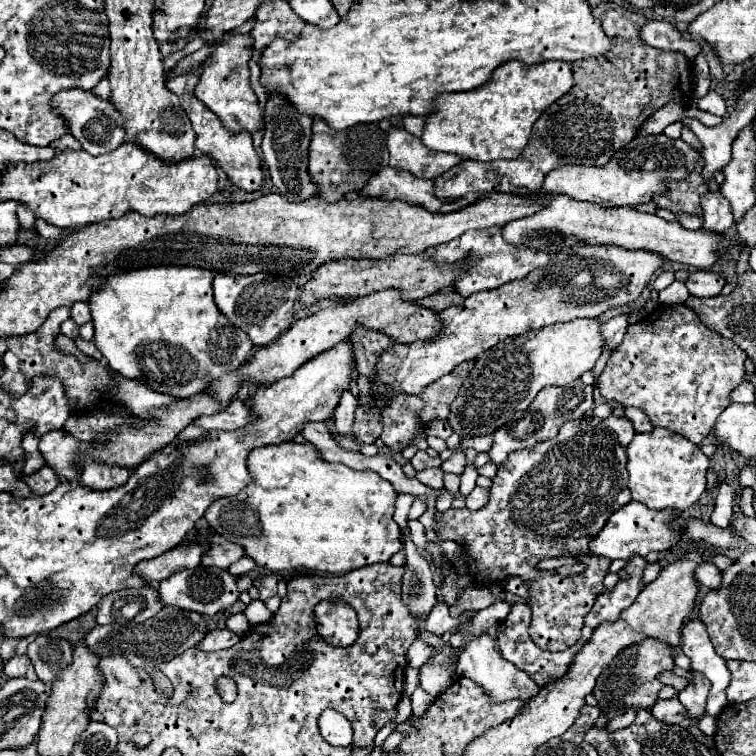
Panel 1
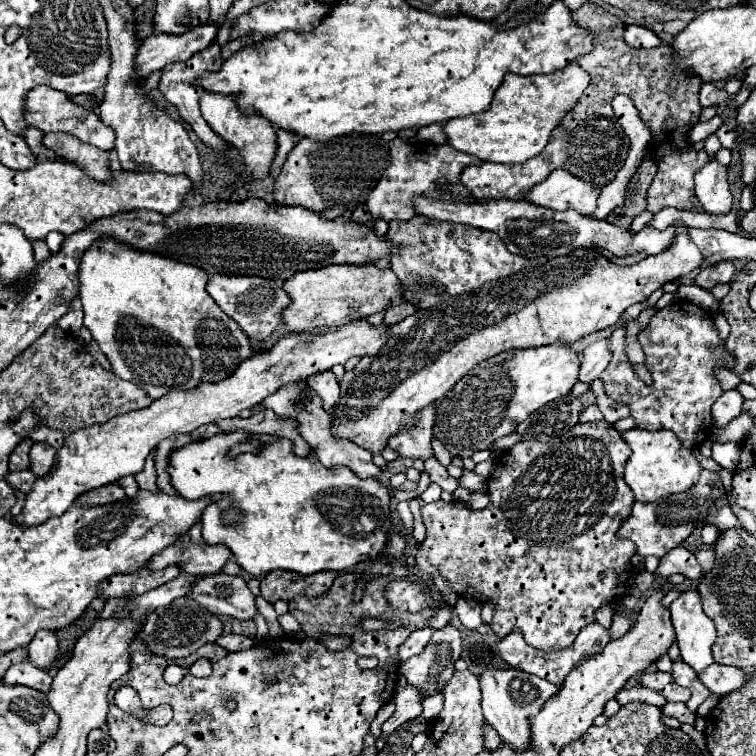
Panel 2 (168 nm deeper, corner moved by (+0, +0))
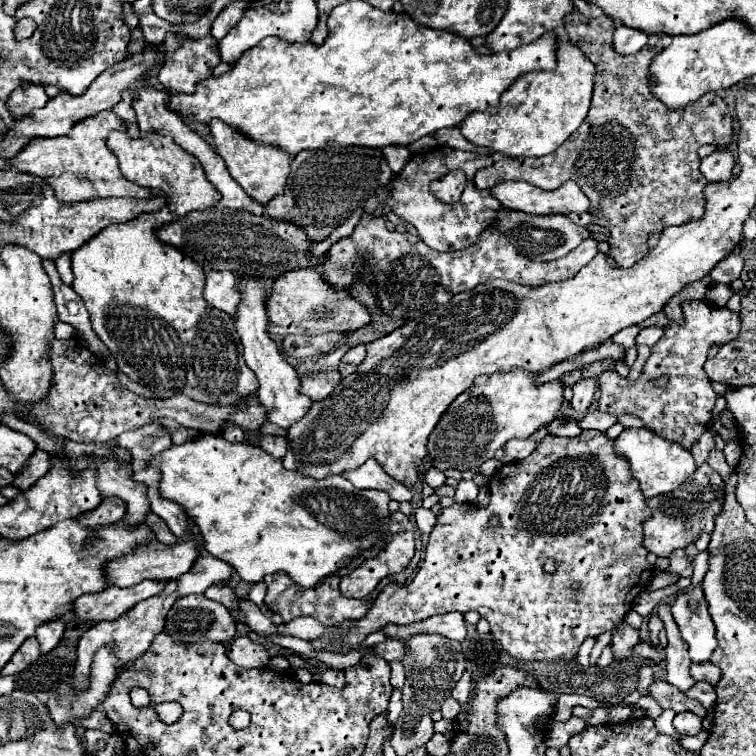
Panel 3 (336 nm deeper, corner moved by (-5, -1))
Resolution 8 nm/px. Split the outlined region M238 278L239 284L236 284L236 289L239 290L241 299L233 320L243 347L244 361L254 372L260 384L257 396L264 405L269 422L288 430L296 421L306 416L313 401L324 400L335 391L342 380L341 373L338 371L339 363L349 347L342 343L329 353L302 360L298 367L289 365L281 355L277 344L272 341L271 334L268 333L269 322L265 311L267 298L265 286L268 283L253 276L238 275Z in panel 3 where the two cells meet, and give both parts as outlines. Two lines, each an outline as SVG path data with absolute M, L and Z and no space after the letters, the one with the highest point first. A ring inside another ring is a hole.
M238 275L238 278L239 284L236 284L236 289L239 290L241 299L236 313L233 315L233 320L243 347L244 361L254 372L257 382L260 384L257 396L261 404L264 405L269 422L288 430L296 421L300 421L302 417L306 416L313 401L300 393L300 381L295 368L284 360L281 350L278 349L277 344L270 337L271 334L268 333L269 322L265 311L265 299L267 298L265 286L268 283L253 276Z
M344 343L329 353L302 360L295 367L300 381L300 393L312 401L324 400L342 380L339 363L349 347Z

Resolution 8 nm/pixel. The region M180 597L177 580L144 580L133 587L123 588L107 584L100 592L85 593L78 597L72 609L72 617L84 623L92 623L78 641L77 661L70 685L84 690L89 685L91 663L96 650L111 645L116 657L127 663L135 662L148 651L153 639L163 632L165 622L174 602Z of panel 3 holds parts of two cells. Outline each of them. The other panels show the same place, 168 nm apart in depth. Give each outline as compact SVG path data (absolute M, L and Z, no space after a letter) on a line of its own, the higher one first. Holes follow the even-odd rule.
M168 580L164 589L160 593L153 595L149 599L144 599L140 603L136 604L135 607L129 609L127 613L120 616L114 621L102 621L99 623L92 623L92 626L87 629L82 635L82 638L78 641L77 645L77 661L73 674L73 680L70 685L75 690L84 690L89 685L89 675L91 669L91 663L94 658L96 650L103 645L111 645L113 647L113 653L116 657L127 663L135 662L138 657L141 657L148 651L150 644L153 639L158 636L159 633L163 632L165 622L169 613L172 609L174 602L180 597L177 592L177 580Z
M144 580L128 588L107 584L103 591L78 597L72 609L72 617L84 623L114 621L140 601L160 593L166 583L163 580Z

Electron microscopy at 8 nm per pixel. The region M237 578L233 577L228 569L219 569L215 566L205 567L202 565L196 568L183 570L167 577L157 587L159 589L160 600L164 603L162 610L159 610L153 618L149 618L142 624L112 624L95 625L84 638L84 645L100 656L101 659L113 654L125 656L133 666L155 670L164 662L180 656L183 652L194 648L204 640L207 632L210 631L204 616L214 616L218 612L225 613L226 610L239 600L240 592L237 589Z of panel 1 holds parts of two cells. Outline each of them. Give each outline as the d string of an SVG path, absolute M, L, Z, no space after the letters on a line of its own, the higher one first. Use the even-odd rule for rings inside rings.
M215 566L183 570L167 577L157 587L160 600L164 605L174 605L176 608L199 612L203 616L214 616L226 610L239 600L240 592L237 589L237 578L233 577L228 569L219 569Z
M164 605L153 618L142 624L95 625L84 638L84 645L101 659L113 654L125 656L133 666L155 670L164 662L180 656L204 640L210 631L203 615L199 612L183 610L174 605Z

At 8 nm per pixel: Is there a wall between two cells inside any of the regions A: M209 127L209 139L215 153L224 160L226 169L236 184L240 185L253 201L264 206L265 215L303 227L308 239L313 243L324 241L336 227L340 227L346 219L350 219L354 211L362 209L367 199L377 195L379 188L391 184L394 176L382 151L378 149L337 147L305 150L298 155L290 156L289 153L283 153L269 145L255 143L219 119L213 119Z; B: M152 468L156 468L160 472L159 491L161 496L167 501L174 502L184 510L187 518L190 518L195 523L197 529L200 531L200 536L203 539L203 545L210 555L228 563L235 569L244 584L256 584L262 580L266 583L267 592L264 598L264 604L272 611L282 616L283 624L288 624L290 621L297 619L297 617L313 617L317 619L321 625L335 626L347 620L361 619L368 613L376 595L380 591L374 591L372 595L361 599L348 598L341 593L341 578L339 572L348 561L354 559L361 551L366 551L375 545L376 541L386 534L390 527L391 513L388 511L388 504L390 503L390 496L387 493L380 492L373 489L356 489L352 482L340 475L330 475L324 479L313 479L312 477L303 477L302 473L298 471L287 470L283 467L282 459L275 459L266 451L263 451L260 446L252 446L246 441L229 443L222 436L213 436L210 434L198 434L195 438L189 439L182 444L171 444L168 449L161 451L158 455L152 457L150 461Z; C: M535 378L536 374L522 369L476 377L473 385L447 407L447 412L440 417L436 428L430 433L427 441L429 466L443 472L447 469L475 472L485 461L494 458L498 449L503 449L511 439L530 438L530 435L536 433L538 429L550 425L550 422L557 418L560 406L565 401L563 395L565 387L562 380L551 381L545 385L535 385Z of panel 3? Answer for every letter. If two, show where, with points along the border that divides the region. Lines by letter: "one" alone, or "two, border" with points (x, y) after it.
A: two, border (293, 156), (283, 192), (274, 196), (264, 206)
B: two, border (336, 573), (329, 574), (309, 587), (297, 584), (280, 571), (268, 574), (263, 580)
C: one

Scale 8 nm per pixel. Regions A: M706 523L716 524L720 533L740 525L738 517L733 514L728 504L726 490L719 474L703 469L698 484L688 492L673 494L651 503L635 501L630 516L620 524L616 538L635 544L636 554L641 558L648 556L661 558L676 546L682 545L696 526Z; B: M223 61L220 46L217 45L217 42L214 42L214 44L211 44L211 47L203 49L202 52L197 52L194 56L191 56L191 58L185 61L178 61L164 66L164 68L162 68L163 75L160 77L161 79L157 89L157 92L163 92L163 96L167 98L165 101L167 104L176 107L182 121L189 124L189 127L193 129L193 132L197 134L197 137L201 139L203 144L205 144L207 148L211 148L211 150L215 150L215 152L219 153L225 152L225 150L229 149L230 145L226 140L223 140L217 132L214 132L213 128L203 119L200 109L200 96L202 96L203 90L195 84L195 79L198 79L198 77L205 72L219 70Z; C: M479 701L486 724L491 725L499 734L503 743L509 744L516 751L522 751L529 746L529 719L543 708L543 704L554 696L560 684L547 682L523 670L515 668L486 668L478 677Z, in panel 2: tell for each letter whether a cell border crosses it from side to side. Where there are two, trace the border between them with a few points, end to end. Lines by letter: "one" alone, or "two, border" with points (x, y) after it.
A: one
B: one
C: one

